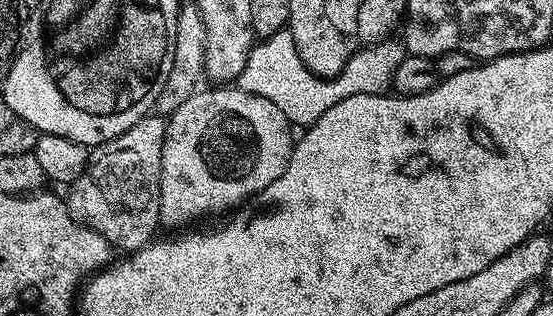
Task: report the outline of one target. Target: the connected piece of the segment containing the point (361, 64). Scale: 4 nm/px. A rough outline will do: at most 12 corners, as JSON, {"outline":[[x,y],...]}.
{"outline":[[291,30],[252,48],[237,85],[306,127],[349,95],[386,94],[402,40],[358,49],[336,77]]}

